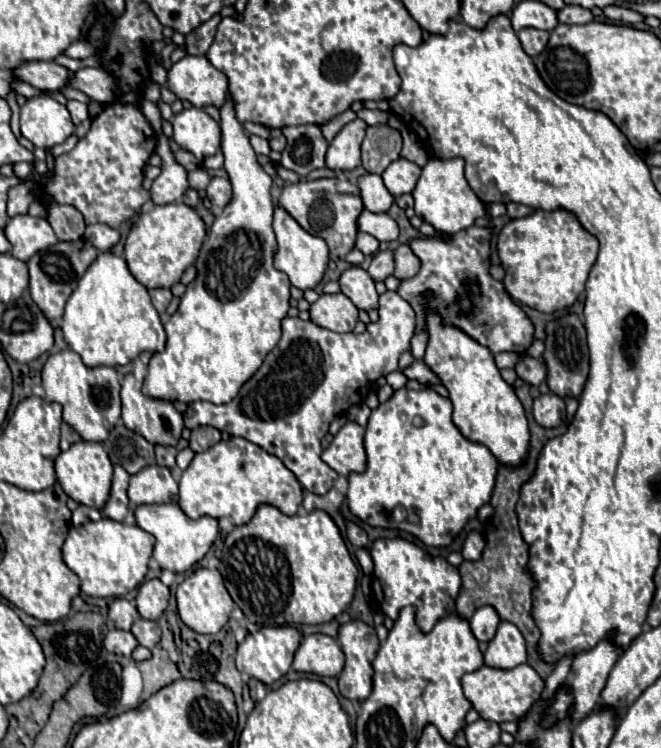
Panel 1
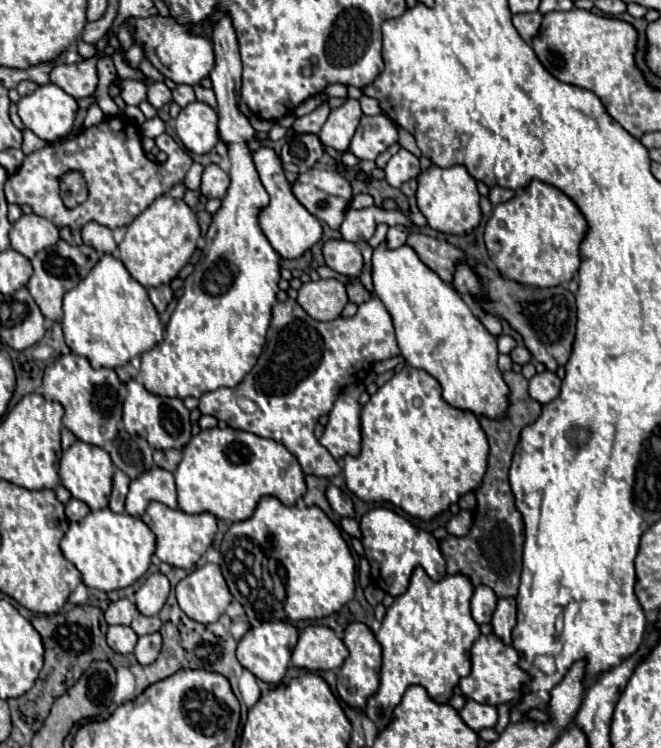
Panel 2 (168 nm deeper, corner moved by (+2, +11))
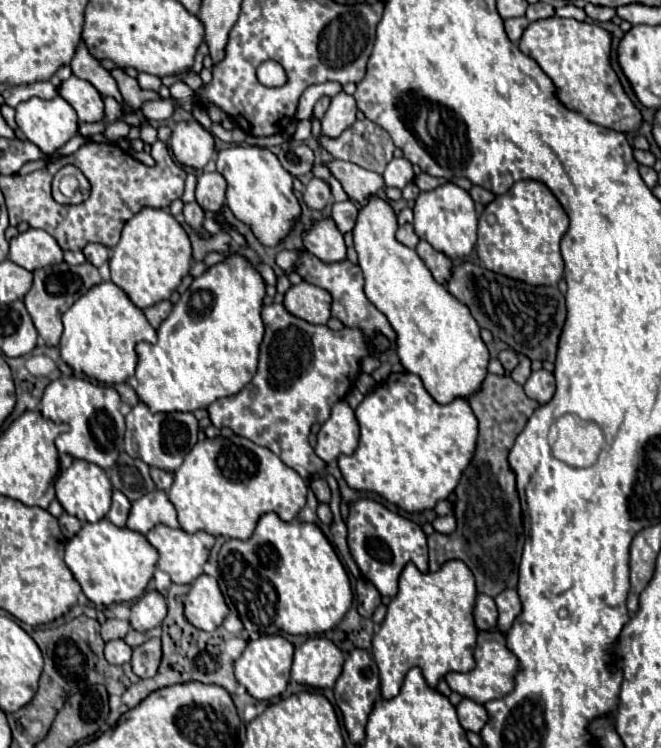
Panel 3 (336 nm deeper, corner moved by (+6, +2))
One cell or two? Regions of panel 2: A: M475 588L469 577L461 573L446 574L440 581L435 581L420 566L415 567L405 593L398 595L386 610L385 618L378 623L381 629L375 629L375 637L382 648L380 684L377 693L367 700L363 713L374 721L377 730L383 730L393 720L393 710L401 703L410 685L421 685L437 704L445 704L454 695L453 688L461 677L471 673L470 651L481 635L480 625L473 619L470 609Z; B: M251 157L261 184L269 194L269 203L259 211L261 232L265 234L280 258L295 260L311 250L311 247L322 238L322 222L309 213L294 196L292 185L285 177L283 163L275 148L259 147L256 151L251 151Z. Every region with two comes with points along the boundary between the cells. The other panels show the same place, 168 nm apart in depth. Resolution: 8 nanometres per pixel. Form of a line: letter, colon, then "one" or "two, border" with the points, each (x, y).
A: one
B: one

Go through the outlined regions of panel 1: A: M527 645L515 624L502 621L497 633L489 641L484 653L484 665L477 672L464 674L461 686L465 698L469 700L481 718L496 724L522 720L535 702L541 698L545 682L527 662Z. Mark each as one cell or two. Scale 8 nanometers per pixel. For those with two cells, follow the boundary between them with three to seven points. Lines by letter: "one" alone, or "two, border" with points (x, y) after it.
A: two, border (526, 663), (520, 663), (515, 667), (507, 669), (484, 665)

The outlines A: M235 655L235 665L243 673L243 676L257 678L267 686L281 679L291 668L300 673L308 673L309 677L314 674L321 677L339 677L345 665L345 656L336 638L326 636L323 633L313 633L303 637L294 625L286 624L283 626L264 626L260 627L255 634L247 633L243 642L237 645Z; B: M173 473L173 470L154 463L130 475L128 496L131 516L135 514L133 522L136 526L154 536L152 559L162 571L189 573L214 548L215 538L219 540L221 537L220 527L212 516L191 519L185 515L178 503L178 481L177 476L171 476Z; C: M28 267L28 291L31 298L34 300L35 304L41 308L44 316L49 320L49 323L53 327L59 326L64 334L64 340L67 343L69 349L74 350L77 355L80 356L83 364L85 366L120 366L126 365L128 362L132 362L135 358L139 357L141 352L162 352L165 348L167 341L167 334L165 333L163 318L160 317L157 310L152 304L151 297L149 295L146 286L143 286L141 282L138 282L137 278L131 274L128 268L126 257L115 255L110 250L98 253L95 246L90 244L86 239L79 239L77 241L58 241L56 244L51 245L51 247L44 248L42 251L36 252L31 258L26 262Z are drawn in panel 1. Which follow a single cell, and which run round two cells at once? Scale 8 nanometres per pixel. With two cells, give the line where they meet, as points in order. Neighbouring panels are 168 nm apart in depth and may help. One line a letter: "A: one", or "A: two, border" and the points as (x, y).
A: two, border (302, 636), (293, 655), (292, 667)
B: two, border (176, 498), (166, 502), (143, 503), (131, 510)
C: two, border (98, 253), (70, 292), (65, 302), (59, 325)

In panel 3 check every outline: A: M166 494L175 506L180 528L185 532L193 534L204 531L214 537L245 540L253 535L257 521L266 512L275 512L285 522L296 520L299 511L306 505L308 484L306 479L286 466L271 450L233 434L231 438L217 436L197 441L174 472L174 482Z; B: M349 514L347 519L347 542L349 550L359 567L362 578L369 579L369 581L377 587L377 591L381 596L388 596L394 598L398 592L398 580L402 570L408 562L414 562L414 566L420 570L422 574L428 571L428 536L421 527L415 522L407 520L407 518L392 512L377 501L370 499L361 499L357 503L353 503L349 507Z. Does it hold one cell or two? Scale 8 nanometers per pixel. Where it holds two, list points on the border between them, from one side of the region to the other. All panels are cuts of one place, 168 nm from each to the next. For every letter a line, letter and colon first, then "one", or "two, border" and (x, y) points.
A: one
B: one

